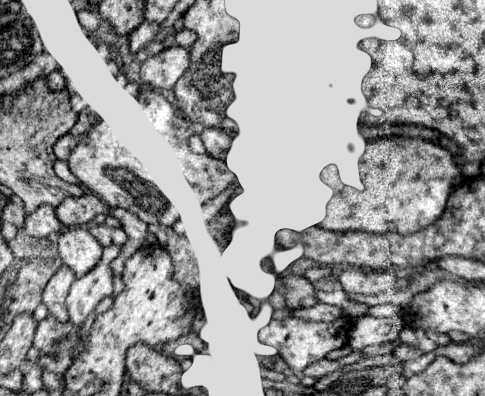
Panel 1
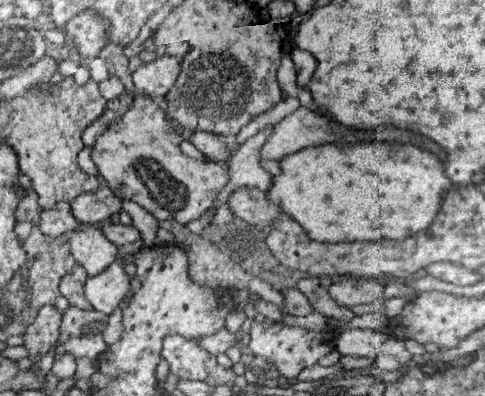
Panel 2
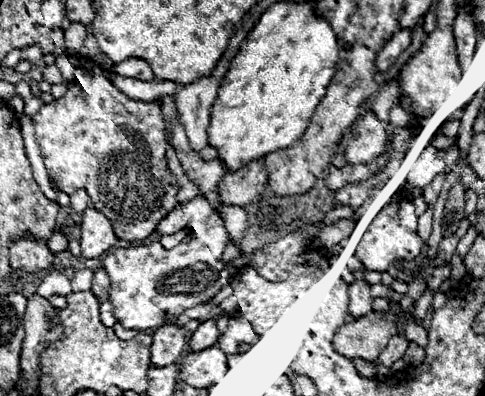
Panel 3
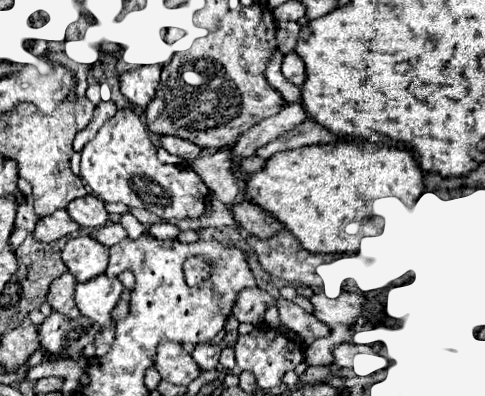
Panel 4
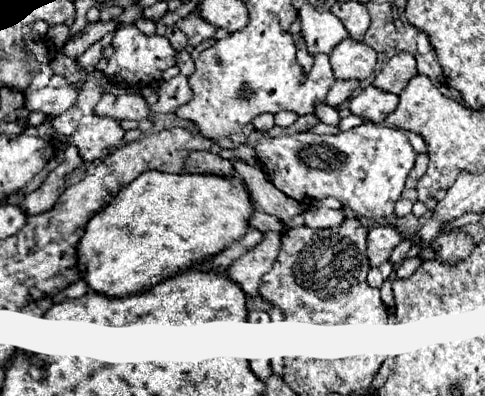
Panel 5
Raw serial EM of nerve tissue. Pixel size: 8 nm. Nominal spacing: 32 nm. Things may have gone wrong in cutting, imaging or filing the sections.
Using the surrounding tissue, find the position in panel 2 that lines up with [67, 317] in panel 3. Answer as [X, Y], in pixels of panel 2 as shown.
[70, 96]

